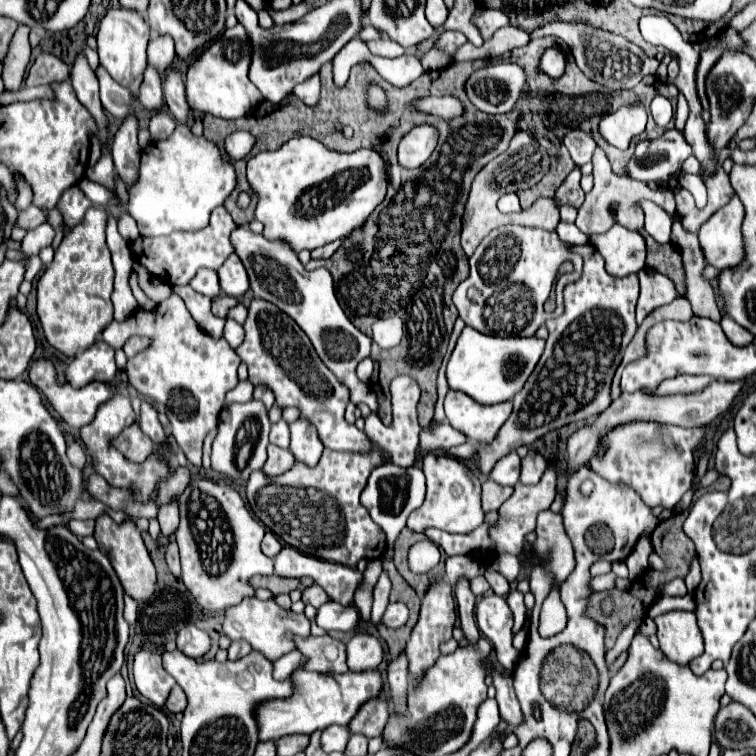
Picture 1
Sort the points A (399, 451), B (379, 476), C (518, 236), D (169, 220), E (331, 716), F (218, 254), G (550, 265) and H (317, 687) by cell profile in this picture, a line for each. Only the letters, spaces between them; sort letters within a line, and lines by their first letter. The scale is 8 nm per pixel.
A
B
C G
D
E H
F

